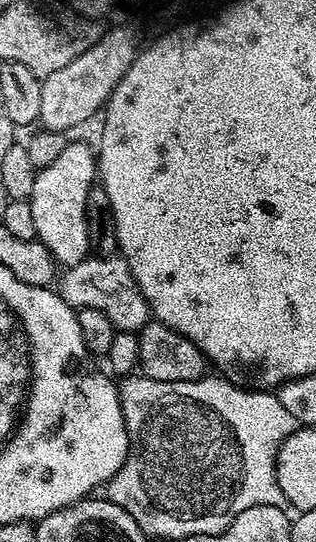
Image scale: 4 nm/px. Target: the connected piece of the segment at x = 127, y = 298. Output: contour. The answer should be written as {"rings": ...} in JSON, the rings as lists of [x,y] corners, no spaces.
{"rings":[[[87,257],[84,261],[80,261],[80,265],[65,268],[65,270],[61,272],[60,283],[61,279],[62,287],[60,286],[60,294],[62,300],[64,300],[69,307],[75,309],[79,307],[100,309],[100,313],[104,313],[104,317],[108,317],[108,321],[119,331],[133,331],[137,333],[141,331],[146,323],[151,322],[152,316],[148,301],[144,297],[141,287],[136,285],[134,273],[128,269],[125,258]]]}

